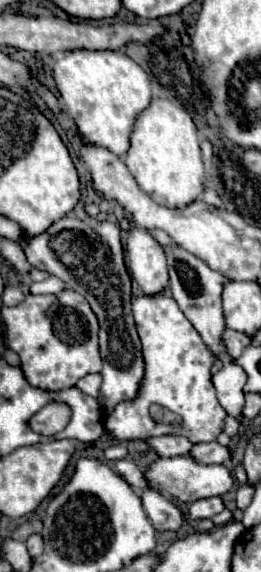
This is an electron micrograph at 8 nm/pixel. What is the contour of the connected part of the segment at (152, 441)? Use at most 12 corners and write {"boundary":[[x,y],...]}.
{"boundary":[[182,436],[148,438],[158,456],[186,456],[192,444]]}

